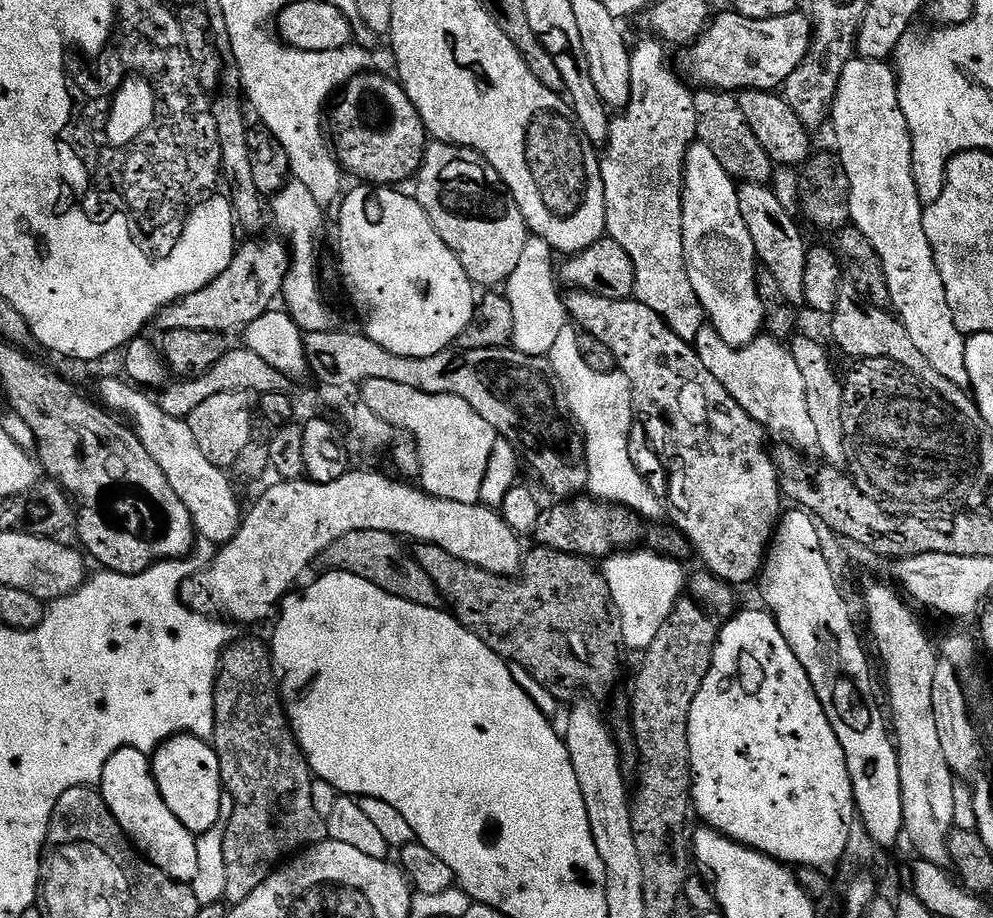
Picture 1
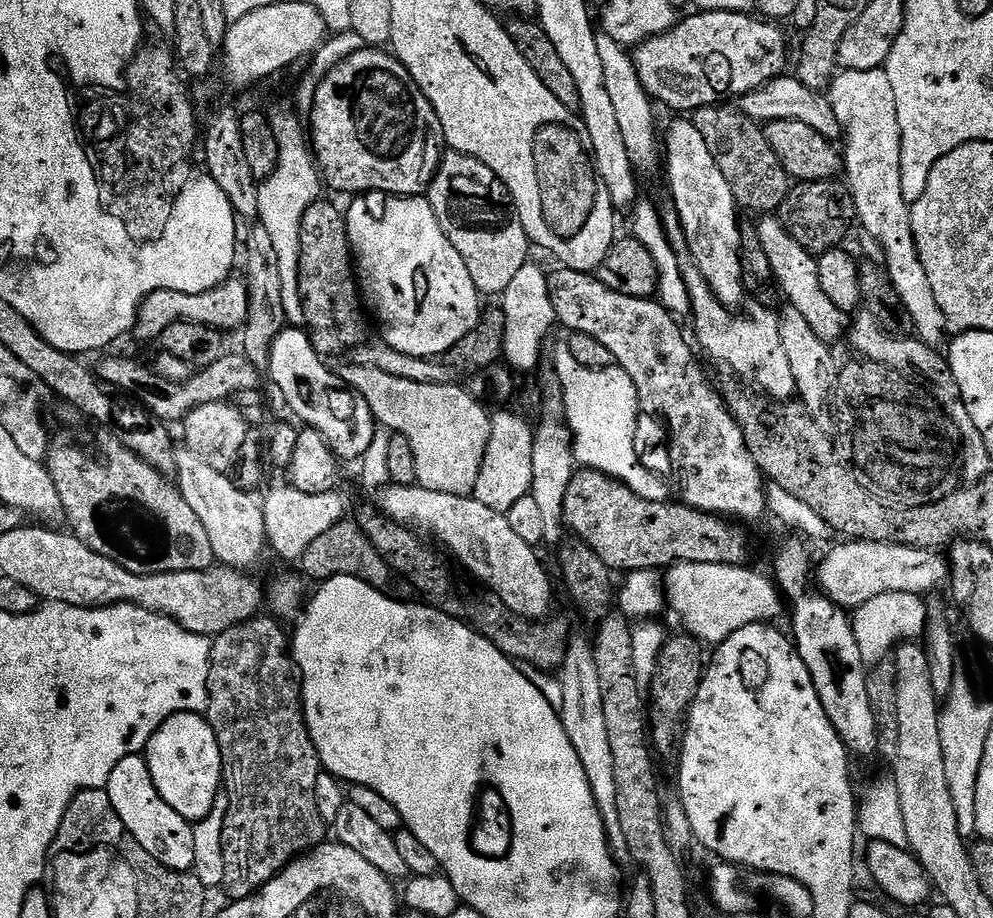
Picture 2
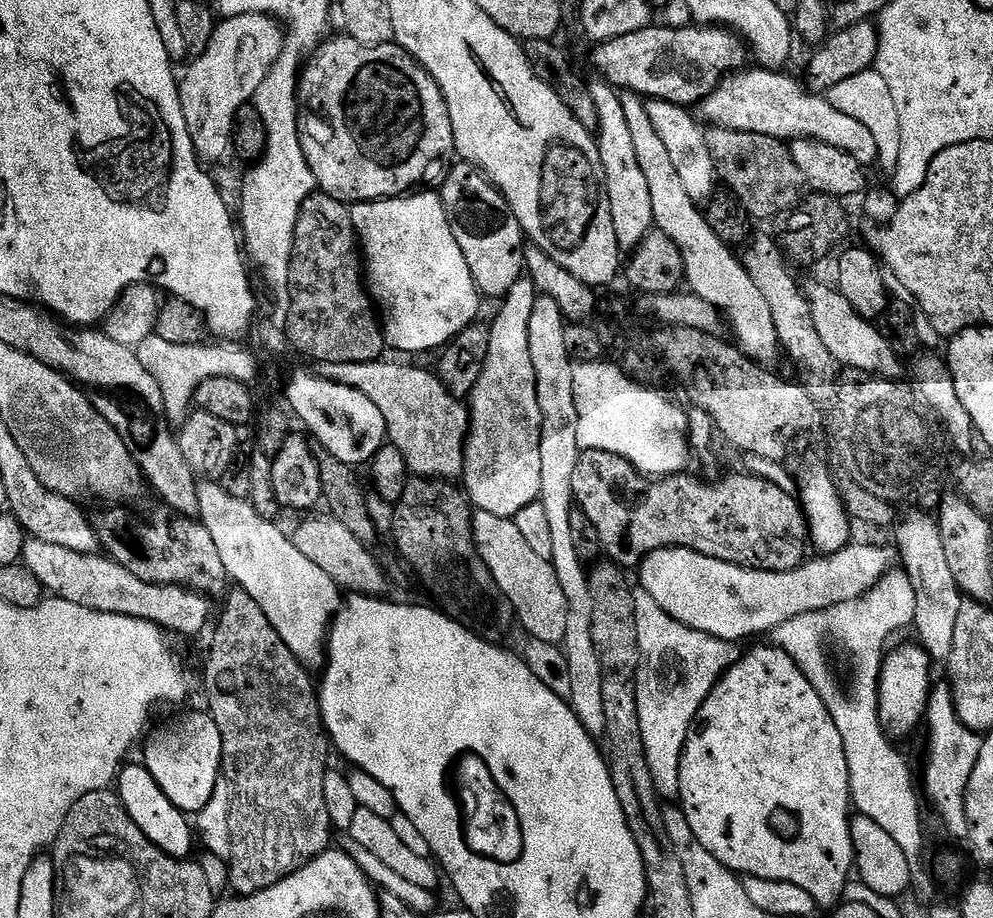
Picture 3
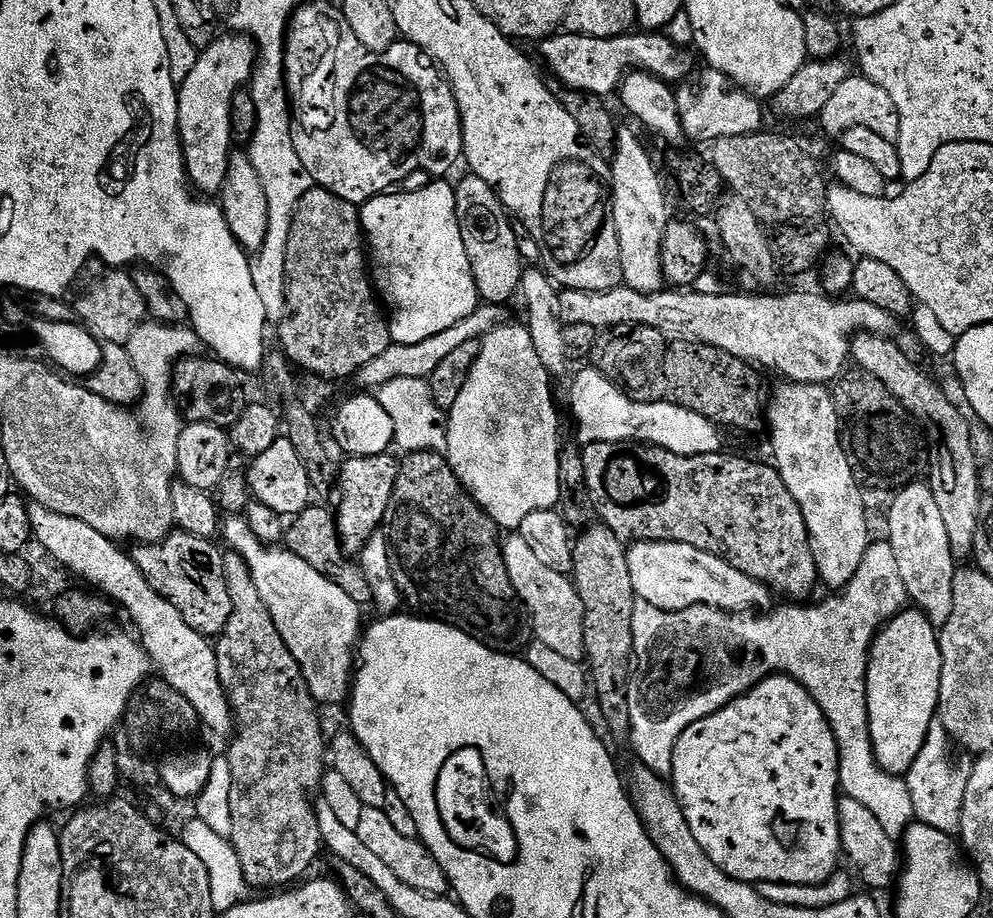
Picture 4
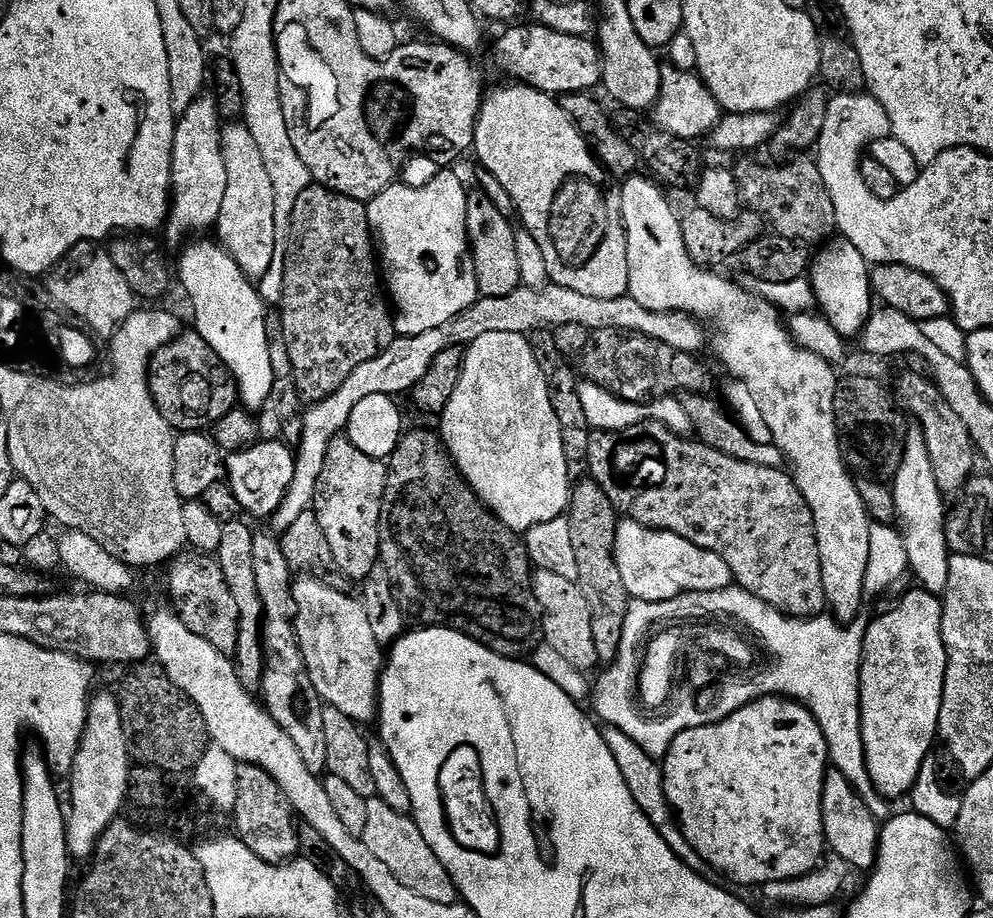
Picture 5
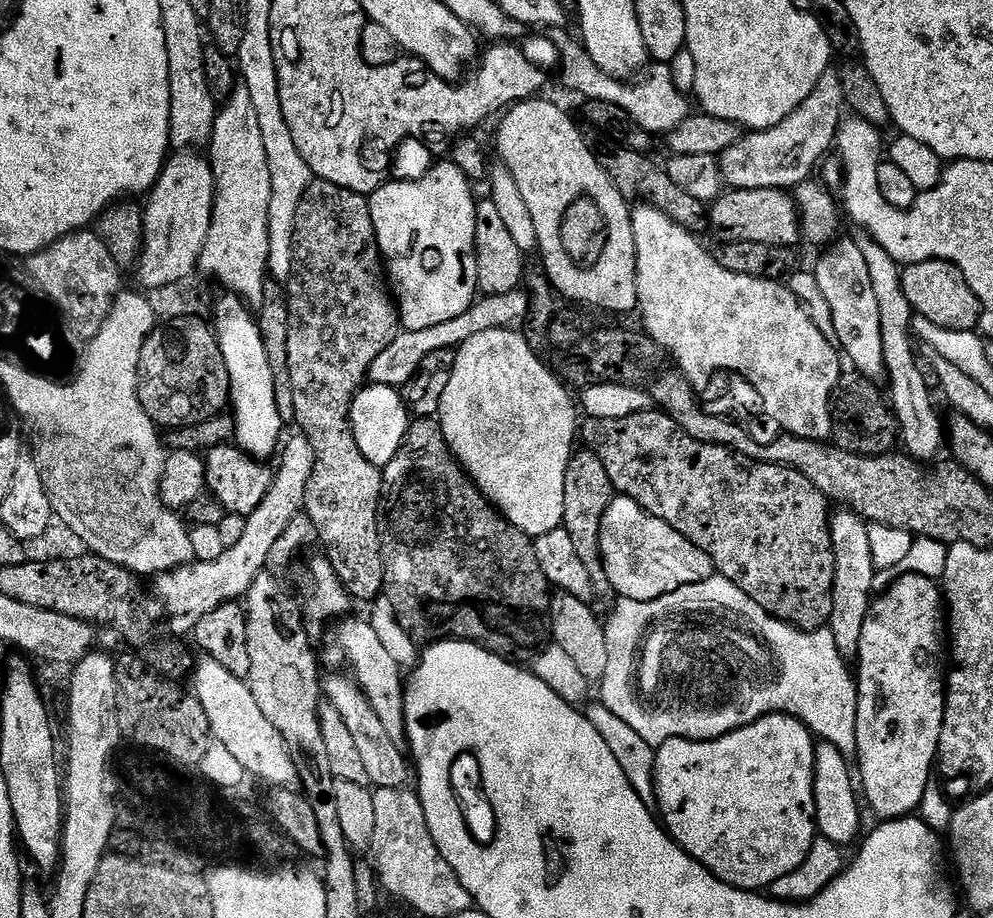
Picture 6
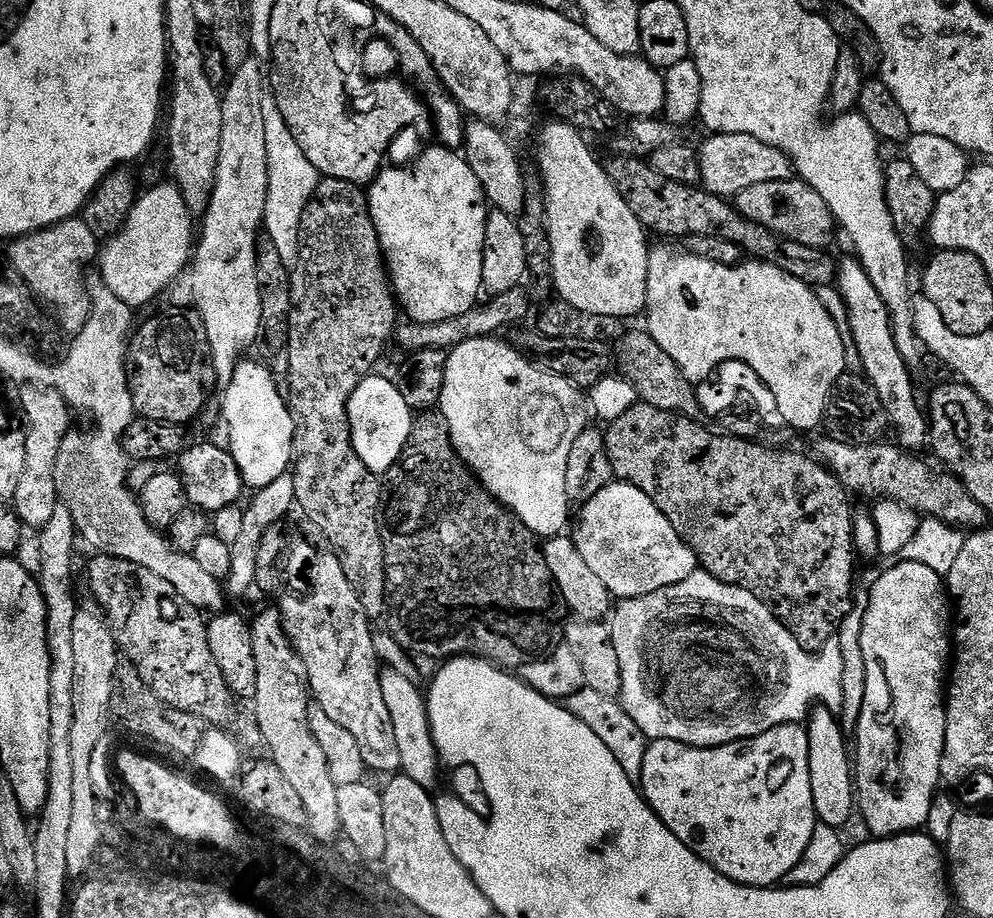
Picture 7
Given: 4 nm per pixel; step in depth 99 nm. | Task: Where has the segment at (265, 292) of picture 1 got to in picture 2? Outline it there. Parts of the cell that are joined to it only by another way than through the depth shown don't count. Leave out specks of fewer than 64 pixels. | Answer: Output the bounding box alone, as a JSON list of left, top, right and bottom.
[134,278,250,341]

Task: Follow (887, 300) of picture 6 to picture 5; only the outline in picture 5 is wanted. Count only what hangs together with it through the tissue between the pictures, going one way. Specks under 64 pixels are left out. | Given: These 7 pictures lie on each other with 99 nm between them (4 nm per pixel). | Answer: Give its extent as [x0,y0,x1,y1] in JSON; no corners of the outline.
[891,426,950,594]

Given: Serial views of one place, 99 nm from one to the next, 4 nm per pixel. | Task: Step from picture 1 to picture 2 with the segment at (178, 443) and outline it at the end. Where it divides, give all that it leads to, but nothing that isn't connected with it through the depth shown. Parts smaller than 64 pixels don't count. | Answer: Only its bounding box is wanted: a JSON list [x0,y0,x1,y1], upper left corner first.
[175,446,267,570]

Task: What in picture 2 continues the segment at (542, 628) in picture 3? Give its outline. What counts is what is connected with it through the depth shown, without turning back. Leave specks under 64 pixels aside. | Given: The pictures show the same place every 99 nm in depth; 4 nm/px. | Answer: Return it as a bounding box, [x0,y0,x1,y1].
[378,483,552,622]

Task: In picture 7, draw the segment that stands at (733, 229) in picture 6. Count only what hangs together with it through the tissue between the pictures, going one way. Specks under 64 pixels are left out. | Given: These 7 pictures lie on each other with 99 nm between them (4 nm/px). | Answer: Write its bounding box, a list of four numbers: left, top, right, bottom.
[734,178,838,250]

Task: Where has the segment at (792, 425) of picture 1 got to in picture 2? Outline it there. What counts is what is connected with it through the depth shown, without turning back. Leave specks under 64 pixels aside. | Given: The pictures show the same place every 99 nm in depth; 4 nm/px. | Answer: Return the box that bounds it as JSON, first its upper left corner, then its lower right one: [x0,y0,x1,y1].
[679,254,796,402]

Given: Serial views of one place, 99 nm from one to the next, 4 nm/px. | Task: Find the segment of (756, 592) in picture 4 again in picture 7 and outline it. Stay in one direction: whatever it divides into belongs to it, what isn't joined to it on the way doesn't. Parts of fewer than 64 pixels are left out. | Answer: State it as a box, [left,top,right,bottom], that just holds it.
[574,482,698,600]

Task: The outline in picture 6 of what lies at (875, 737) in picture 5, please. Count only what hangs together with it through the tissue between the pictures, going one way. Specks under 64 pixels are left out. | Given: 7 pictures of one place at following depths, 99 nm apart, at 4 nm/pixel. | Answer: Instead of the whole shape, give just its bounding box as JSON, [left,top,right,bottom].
[856,571,946,821]

